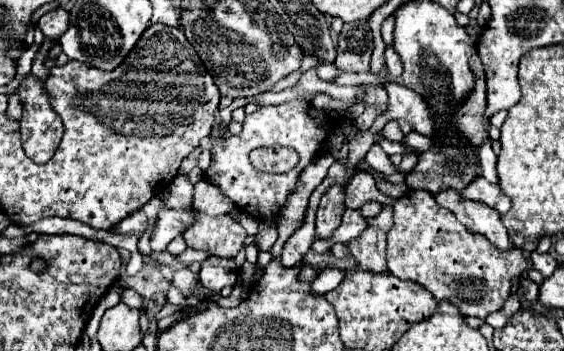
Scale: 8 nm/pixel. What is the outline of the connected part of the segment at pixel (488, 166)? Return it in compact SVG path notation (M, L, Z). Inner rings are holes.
M489 140L479 146L479 164L481 164L481 168L483 168L483 176L485 176L489 182L497 182L497 180L499 180L499 178L497 178L497 172L495 172L497 156L493 154Z

